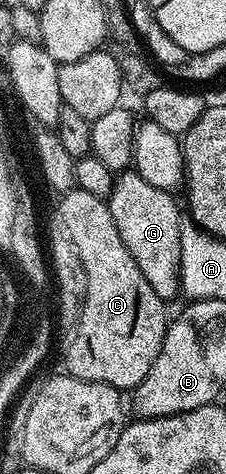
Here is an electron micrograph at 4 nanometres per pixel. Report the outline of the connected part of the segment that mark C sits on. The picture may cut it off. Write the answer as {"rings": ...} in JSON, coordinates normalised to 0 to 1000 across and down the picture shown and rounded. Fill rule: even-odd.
{"rings":[[[323,397],[261,422],[283,430],[283,462],[354,519],[376,561],[389,561],[403,610],[389,624],[389,648],[376,656],[350,713],[310,734],[274,741],[279,778],[323,797],[487,810],[535,827],[597,825],[602,816],[646,802],[664,776],[681,776],[681,759],[699,759],[699,743],[717,734],[721,713],[739,705],[752,662],[726,656],[730,631],[695,624],[681,608],[646,599],[646,582],[611,574],[611,557],[593,557],[593,540],[540,515],[540,498],[522,498],[522,481],[504,475],[504,456],[487,456],[487,439],[465,420],[398,414],[398,405]]]}

